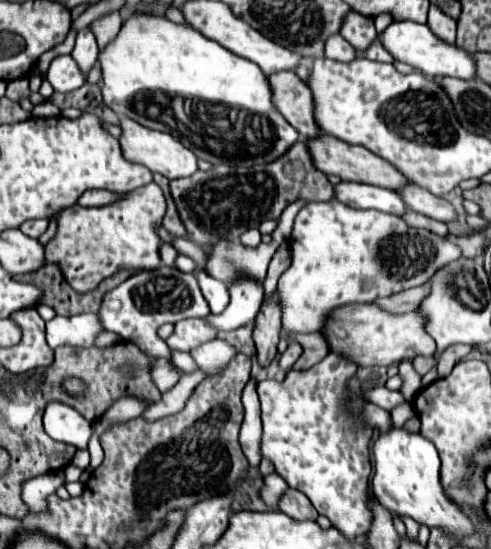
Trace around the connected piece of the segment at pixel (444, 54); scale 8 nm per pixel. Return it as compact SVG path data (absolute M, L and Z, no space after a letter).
M394 20L380 34L380 42L392 54L394 60L410 64L412 68L424 72L426 76L454 76L454 78L464 78L464 80L474 78L472 56L468 52L462 52L462 48L458 48L458 46L450 46L450 44L438 40L426 24L418 24L418 22L410 22L410 20L404 20L404 22Z

